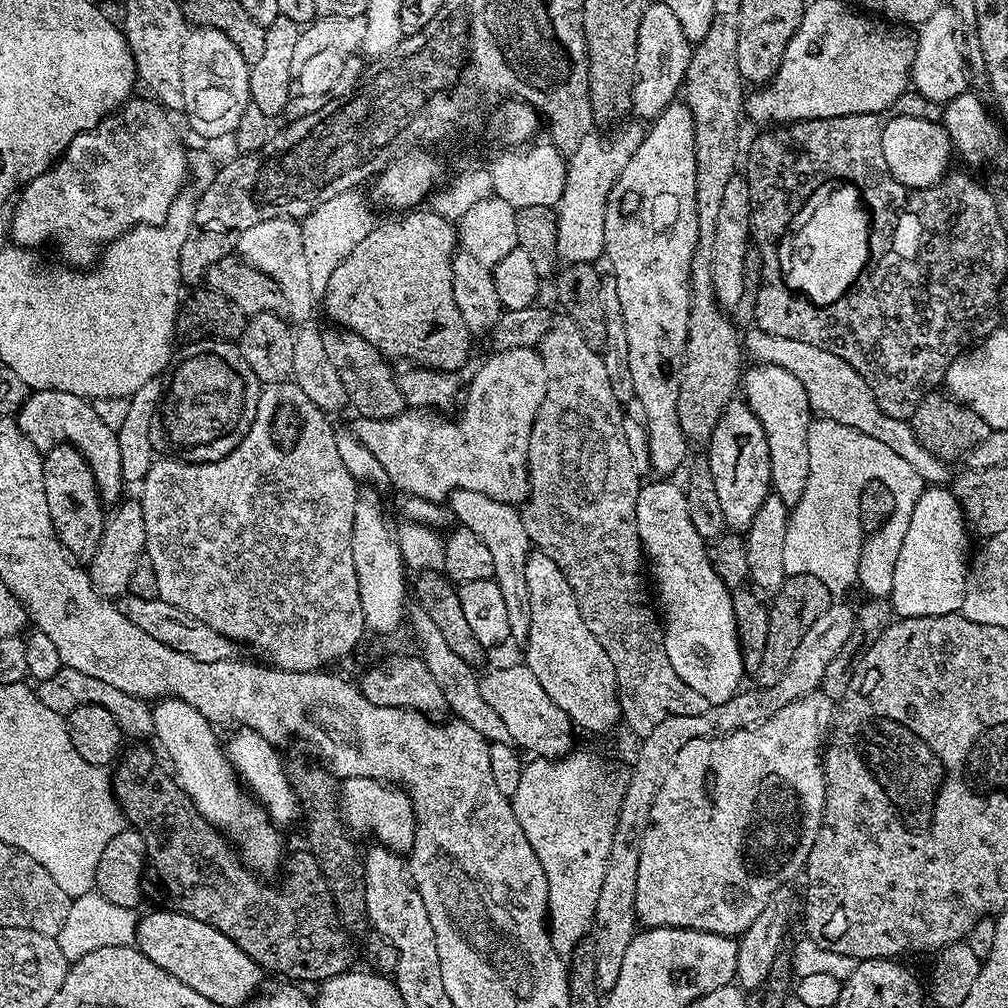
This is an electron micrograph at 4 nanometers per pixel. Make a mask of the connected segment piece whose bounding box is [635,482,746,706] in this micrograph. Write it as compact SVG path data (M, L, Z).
M652 482L641 485L638 502L635 504L635 520L636 529L638 530L639 538L641 540L642 552L646 561L646 570L652 585L652 590L656 599L656 606L659 610L662 627L664 630L664 645L666 646L666 656L670 661L670 666L673 667L674 672L678 674L678 678L682 679L687 686L693 687L698 694L706 699L708 704L722 705L730 700L741 689L740 684L742 678L745 677L744 659L741 656L740 643L737 640L737 626L734 618L733 602L731 589L729 589L718 577L717 571L714 570L711 553L707 543L698 534L698 530L694 529L694 524L690 519L689 506L685 498L685 489L672 482Z

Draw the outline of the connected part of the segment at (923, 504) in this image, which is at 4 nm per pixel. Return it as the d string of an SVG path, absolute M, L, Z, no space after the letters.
M944 486L925 487L918 502L914 502L914 514L910 514L910 526L894 566L890 603L897 617L937 616L963 609L970 567L966 559L969 555L968 536L970 528L965 521L964 509L953 492Z

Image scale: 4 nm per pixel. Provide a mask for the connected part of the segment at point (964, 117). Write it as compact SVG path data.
M969 90L949 100L942 112L942 123L919 115L892 116L884 120L882 158L886 158L890 174L902 182L902 186L929 188L931 184L939 184L950 168L948 159L952 156L952 144L972 164L978 163L987 152L999 150L1001 125L974 92Z

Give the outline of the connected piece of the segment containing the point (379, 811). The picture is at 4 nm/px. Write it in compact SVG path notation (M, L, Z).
M349 776L339 785L339 813L353 833L369 832L373 841L379 842L391 852L407 853L416 837L416 815L410 798L396 786L370 778Z

